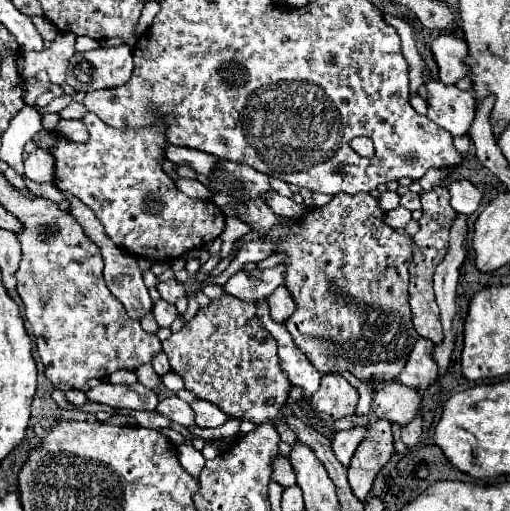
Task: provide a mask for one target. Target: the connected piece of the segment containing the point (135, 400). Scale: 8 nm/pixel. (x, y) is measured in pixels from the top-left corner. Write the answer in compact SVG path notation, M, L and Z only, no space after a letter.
M105 382L87 390L87 398L93 402L109 404L113 408L129 410L155 410L159 404L159 396L139 382L133 386L113 386Z

